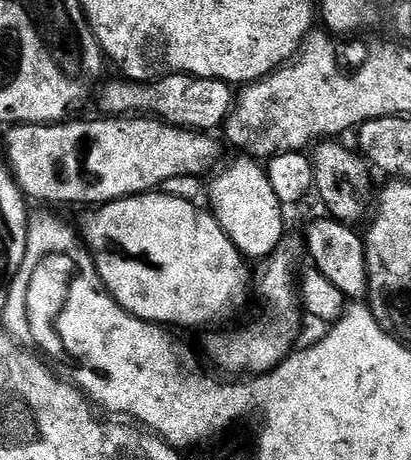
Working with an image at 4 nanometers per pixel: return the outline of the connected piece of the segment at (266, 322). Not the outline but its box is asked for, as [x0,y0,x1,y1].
[207,238,304,377]

